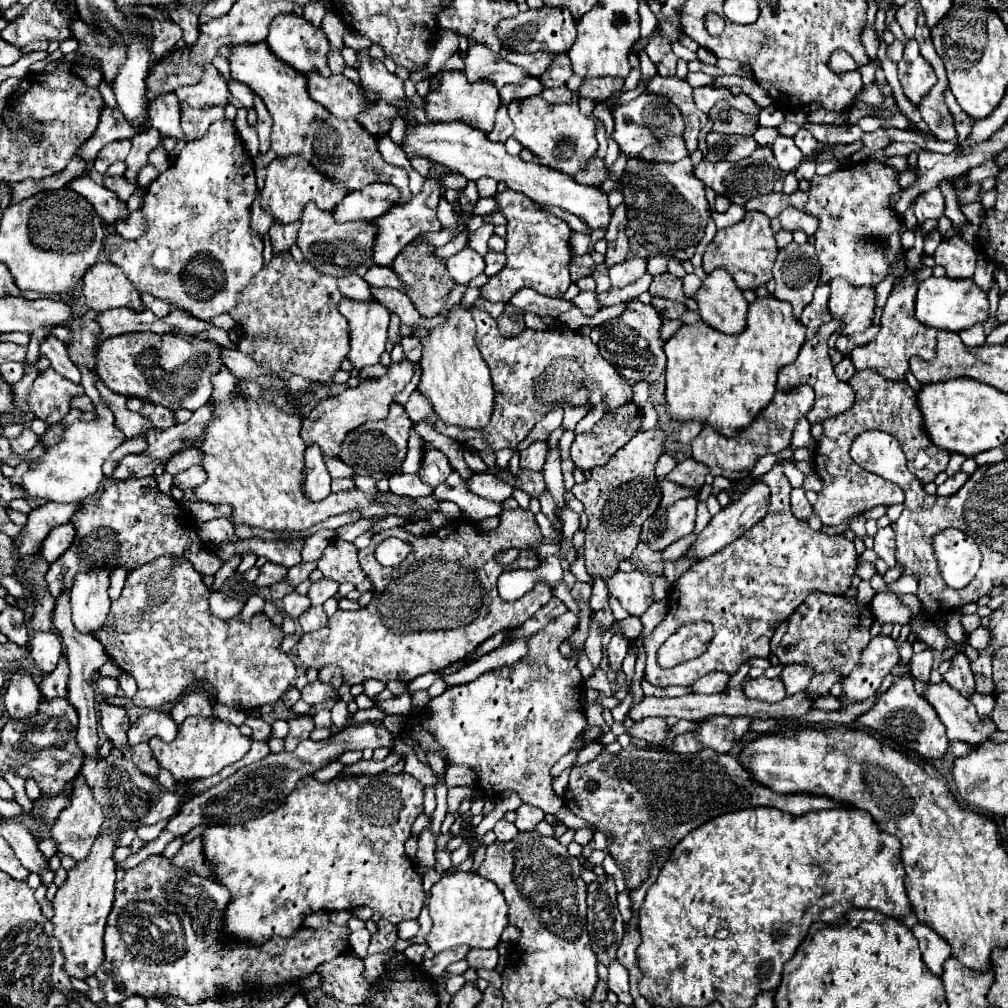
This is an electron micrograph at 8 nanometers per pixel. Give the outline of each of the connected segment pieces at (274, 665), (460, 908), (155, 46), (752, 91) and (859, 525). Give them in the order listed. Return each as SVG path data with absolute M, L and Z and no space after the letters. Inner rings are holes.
M156 558L156 562L148 562L148 564L138 566L136 570L130 570L128 572L128 578L126 578L126 584L122 588L120 598L118 600L112 600L112 606L110 606L110 612L108 612L108 622L104 622L104 626L100 626L100 630L96 630L96 634L92 634L92 636L96 636L96 640L104 646L104 650L108 652L108 656L112 658L114 664L120 670L128 672L136 680L138 692L132 698L134 706L140 706L140 708L162 708L166 702L178 700L190 688L194 688L198 684L208 684L208 686L212 686L216 690L216 702L226 704L226 706L232 706L232 708L238 708L238 710L252 710L252 708L260 708L264 704L274 704L290 688L290 684L296 678L296 666L294 666L292 658L280 650L280 644L282 644L282 638L284 638L282 628L276 626L276 624L272 624L272 620L264 612L252 616L252 620L248 624L242 622L238 616L234 616L230 620L222 620L222 618L218 618L218 616L214 616L210 612L208 596L210 596L210 592L208 592L208 588L202 582L202 574L196 572L194 566L186 558Z
M446 872L430 890L428 912L432 930L426 936L426 944L434 954L460 944L470 948L496 948L502 930L508 926L506 910L504 896L494 882L470 872Z
M152 22L152 54L160 60L170 50L174 50L174 44L182 38L180 26L174 22Z
M725 75L716 78L714 86L722 86L726 88L730 88L730 86L739 86L743 93L748 95L762 108L770 106L773 101L768 92L766 92L766 90L764 90L754 78Z
M858 514L858 516L852 516L852 518L848 520L850 528L854 530L856 538L860 538L860 540L864 540L864 536L866 536L866 530L864 530L864 522L866 522L866 518L864 518L862 514Z

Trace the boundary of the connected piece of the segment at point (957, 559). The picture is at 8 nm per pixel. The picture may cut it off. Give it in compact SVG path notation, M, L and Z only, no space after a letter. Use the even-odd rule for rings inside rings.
M954 528L942 530L934 538L934 552L942 578L950 588L968 586L982 562L976 542L968 534Z

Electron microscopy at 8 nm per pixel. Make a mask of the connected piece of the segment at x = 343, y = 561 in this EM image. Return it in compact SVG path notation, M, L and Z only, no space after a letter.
M338 540L332 542L332 546L328 546L322 554L322 558L318 560L318 570L322 570L322 574L330 580L336 582L352 582L352 584L360 584L366 574L358 564L358 550L354 544Z

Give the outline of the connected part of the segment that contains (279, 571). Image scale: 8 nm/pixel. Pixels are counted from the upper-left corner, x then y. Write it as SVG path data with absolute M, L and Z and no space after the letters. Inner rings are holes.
M266 562L262 568L260 568L260 574L256 578L256 586L272 586L276 582L282 582L284 578L288 576L288 568L286 566L280 566L280 564L272 564L272 562Z

